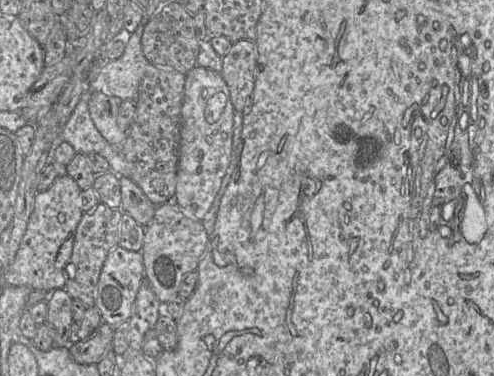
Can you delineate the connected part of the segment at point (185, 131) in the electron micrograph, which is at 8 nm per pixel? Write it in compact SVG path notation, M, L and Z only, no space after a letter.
M196 65L186 75L173 201L193 219L202 221L209 211L232 159L234 112L229 88L221 73Z

